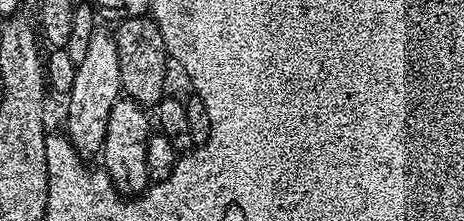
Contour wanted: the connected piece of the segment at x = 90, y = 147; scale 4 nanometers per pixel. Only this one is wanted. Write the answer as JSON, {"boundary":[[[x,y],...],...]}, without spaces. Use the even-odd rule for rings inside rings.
{"boundary":[[[94,27],[91,34],[91,43],[87,45],[87,54],[83,58],[83,62],[77,64],[75,70],[75,86],[71,86],[71,90],[67,94],[69,100],[69,109],[65,112],[65,128],[69,140],[77,147],[78,152],[86,158],[96,157],[101,151],[105,135],[107,134],[107,118],[111,118],[111,106],[115,106],[115,102],[122,95],[121,79],[119,78],[119,46],[115,46],[115,38],[110,29]]]}

